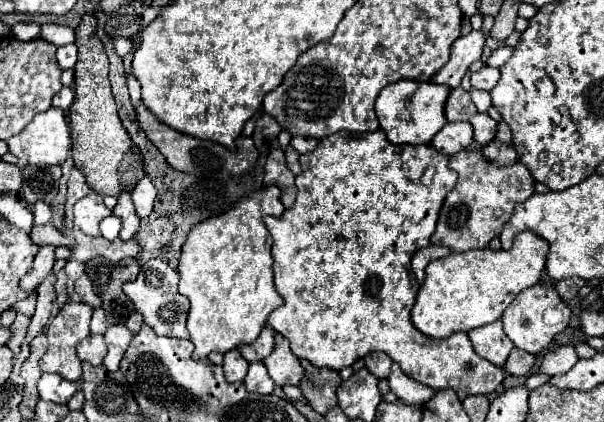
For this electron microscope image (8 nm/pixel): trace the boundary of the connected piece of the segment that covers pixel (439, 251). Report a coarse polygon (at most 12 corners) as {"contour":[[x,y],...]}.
{"contour":[[445,245],[419,249],[411,259],[417,281],[423,283],[425,267],[445,257],[451,249]]}

